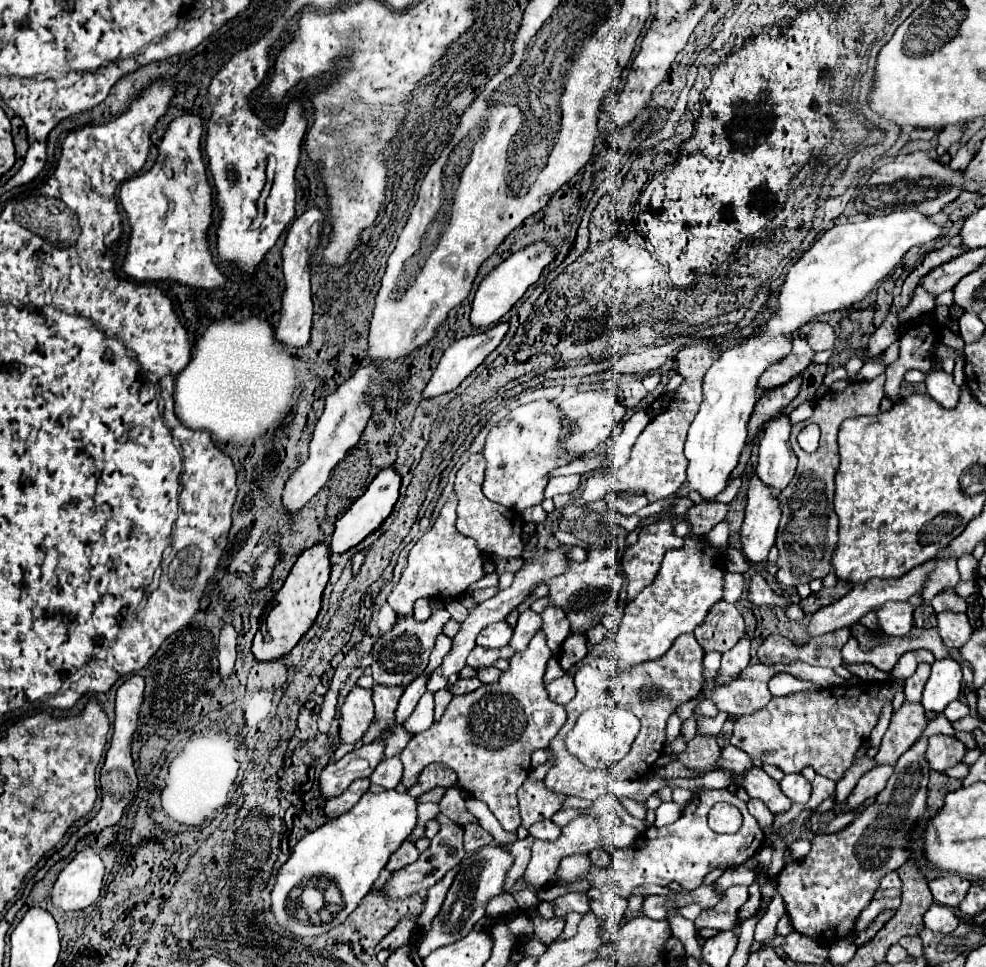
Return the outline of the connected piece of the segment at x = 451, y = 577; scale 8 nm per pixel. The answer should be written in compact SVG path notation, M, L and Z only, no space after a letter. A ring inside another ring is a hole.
M448 500L444 508L440 510L440 516L436 518L434 526L414 544L408 556L408 566L400 578L400 582L394 586L392 594L388 596L388 604L396 610L398 616L412 614L414 602L418 598L444 598L452 600L466 592L466 588L480 580L484 576L484 558L480 550L476 548L476 542L460 536L456 530L456 504L458 500Z

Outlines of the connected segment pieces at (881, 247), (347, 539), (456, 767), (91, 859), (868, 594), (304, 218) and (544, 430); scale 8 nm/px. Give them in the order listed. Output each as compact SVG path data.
M896 210L886 216L872 216L862 222L834 226L824 232L788 270L780 306L768 324L760 326L754 338L726 350L708 370L704 378L704 400L688 428L684 446L684 456L688 460L686 480L673 497L682 498L690 492L698 492L706 502L714 502L726 488L746 444L746 424L756 404L756 382L770 364L790 352L792 332L800 330L814 316L846 310L860 302L894 266L900 264L912 246L928 244L940 238L940 234L942 226L930 222L926 214L918 210Z
M394 466L384 468L368 486L368 490L350 506L350 510L336 522L336 530L332 534L330 540L330 550L332 554L342 554L346 550L350 550L352 546L360 544L368 534L372 534L376 528L380 528L380 524L390 516L398 496L400 496L400 474L394 470Z
M538 632L524 652L510 658L510 668L502 672L498 682L482 684L470 694L454 696L440 722L416 734L402 750L400 760L404 764L404 774L400 782L412 788L428 764L438 762L450 766L458 774L458 786L486 802L506 832L516 832L520 826L516 792L528 778L530 756L534 750L546 748L566 722L564 706L548 698L542 682L550 656L552 652L546 646L546 636Z
M84 848L60 872L50 894L52 906L62 912L88 908L100 896L102 876L104 864L100 856L94 852L94 848Z
M922 564L922 566L916 566L916 568L912 568L908 574L904 574L902 578L870 578L868 582L864 582L864 584L856 584L854 586L854 590L850 590L844 598L840 598L838 602L834 602L834 604L830 604L830 606L824 606L824 608L820 608L816 614L812 614L812 620L810 620L810 624L808 624L808 634L810 634L810 638L814 638L814 636L822 636L822 634L828 634L828 632L834 632L834 630L838 630L838 628L842 628L842 626L852 626L852 624L856 624L866 612L870 612L870 610L874 610L874 608L880 608L884 602L888 602L888 600L900 600L900 602L904 602L904 600L908 600L912 594L918 594L920 590L922 590L922 586L924 586L924 582L926 582L926 578L928 578L928 574L934 570L934 564Z
M318 208L306 210L298 220L294 220L292 228L288 230L288 238L282 250L282 272L284 272L284 294L282 294L282 310L280 320L276 324L276 338L284 346L302 348L310 340L312 328L312 296L310 296L310 268L308 268L308 246L310 246L310 228L314 222L324 222L324 214Z
M536 400L514 408L506 418L502 418L486 436L484 458L486 458L486 476L482 492L488 500L522 512L530 506L536 506L544 500L544 488L548 484L548 474L554 468L570 464L580 456L560 458L562 440L572 434L574 422L566 420L566 414L554 404L554 400Z

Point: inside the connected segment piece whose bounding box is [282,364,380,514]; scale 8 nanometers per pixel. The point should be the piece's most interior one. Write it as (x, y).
(347, 410)

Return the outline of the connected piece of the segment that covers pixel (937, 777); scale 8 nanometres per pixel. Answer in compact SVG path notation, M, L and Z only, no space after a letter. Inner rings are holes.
M930 772L930 782L928 782L928 812L930 816L934 816L934 812L938 812L938 808L942 808L942 800L948 792L958 790L962 786L962 780L950 778L942 772Z

